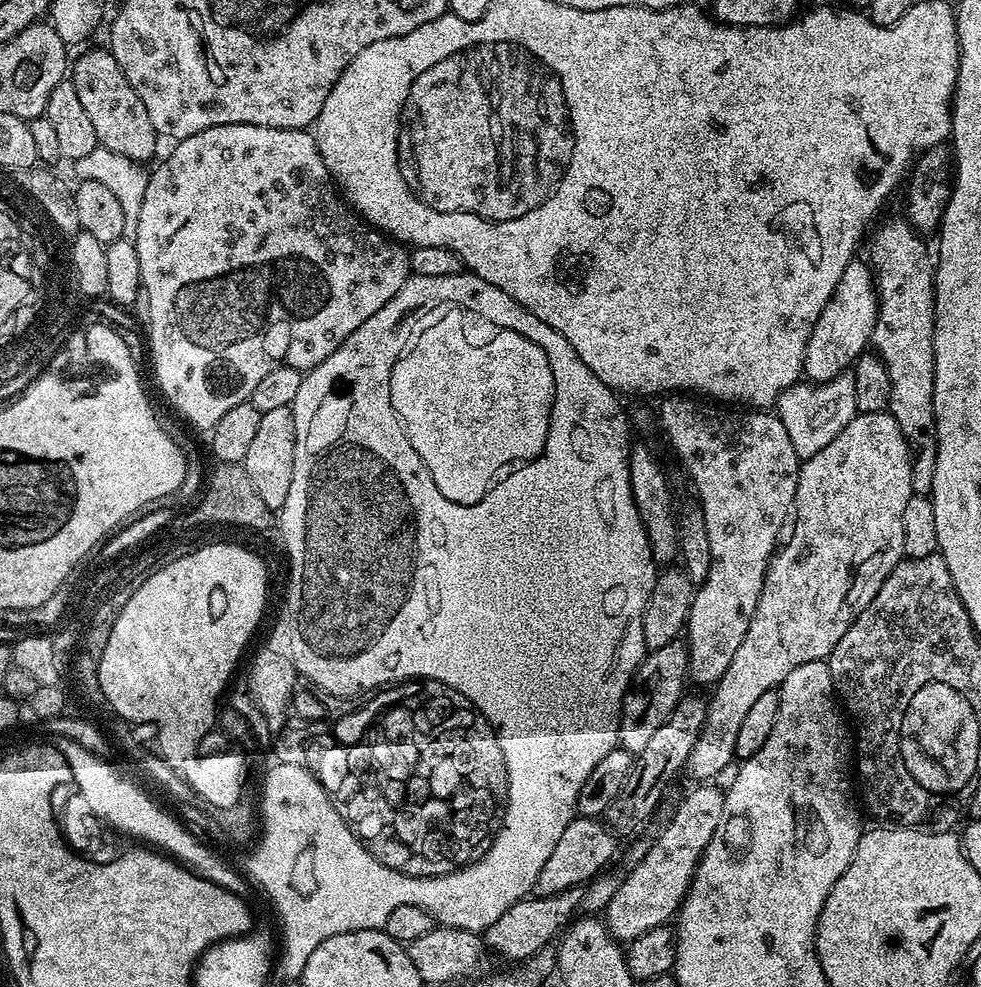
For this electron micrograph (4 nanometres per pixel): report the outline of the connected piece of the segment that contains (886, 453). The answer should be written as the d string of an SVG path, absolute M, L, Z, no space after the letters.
M862 412L851 420L830 442L830 446L818 450L800 465L798 490L794 505L792 537L777 547L768 561L762 594L758 598L758 610L750 618L750 630L742 638L742 646L734 653L726 674L711 689L712 696L707 699L706 722L700 731L698 742L690 750L686 765L692 771L693 781L708 782L728 763L733 763L738 742L738 730L755 700L771 688L779 689L786 674L791 674L797 666L805 662L827 661L828 656L842 642L842 634L850 630L856 616L878 594L882 582L905 559L902 542L902 514L906 502L914 495L910 486L912 456L894 422L891 412Z

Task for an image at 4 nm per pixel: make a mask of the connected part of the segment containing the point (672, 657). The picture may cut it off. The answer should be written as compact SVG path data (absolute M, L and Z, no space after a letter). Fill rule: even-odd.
M683 639L651 649L636 669L632 687L624 695L620 711L619 747L633 754L642 751L646 742L650 742L650 737L658 731L658 726L662 726L662 722L666 722L678 706L680 697L686 692L684 680L686 684L688 679L688 645Z

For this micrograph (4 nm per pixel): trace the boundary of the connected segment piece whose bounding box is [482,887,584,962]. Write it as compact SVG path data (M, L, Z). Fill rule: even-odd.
M571 888L553 896L533 895L531 898L520 900L498 922L485 928L482 939L489 949L496 948L500 956L508 960L523 962L531 956L549 947L565 931L569 922L577 915L580 903L584 897L584 888Z

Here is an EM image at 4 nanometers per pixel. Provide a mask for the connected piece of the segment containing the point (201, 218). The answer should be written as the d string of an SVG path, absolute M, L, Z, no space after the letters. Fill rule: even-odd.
M223 124L222 126L207 128L190 138L181 140L173 148L176 149L156 169L151 169L146 186L146 198L142 198L142 214L138 214L138 226L134 233L136 249L138 250L138 263L142 266L143 290L150 298L150 320L146 325L146 331L148 331L148 340L152 343L152 368L156 371L156 380L160 383L165 398L181 412L179 415L185 421L188 419L196 428L211 430L218 422L218 418L222 418L222 414L226 414L226 410L238 406L251 397L254 386L258 386L258 382L262 382L262 378L266 378L266 374L270 374L270 370L278 370L283 367L301 370L317 368L323 360L330 358L330 354L334 354L334 350L338 350L338 346L342 346L342 342L346 342L346 338L350 338L350 334L354 334L354 330L358 330L358 326L362 326L362 322L366 322L366 318L371 318L377 310L382 310L382 306L386 306L386 302L390 302L390 298L394 298L394 294L398 294L398 290L402 290L402 286L408 281L410 275L408 266L410 252L405 245L385 236L383 232L373 228L371 224L357 216L351 207L345 203L332 175L328 173L326 162L316 145L316 137L311 131L302 128L267 128L253 124Z

